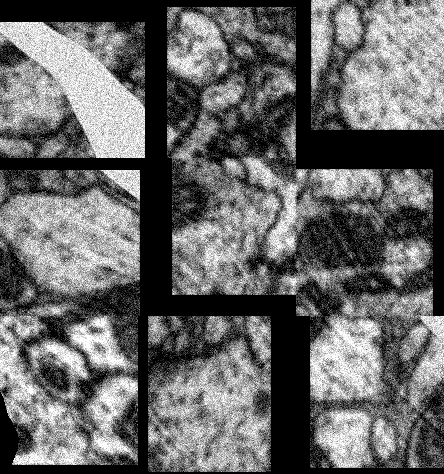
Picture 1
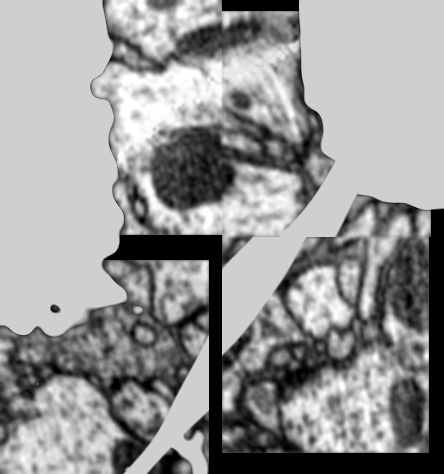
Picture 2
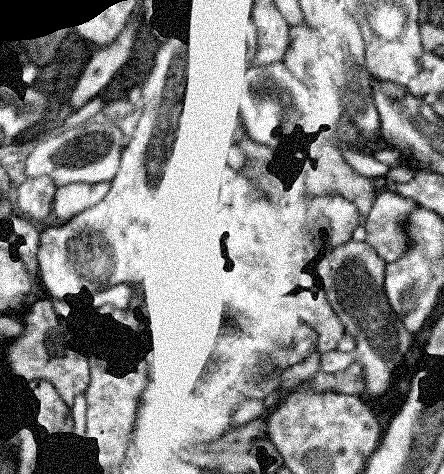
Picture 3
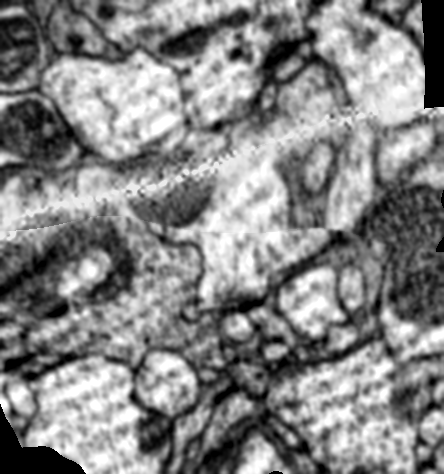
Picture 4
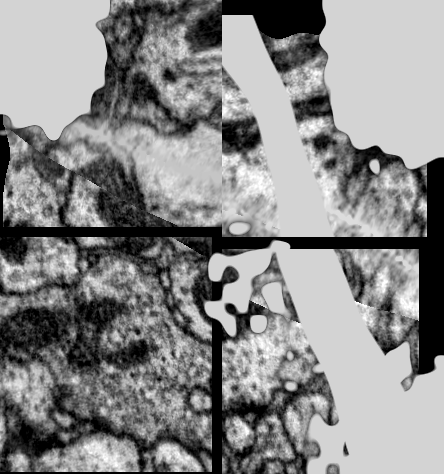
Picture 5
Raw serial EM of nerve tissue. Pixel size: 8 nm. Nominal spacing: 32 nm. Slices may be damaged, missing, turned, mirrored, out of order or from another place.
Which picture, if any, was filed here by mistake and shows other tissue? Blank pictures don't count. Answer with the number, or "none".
3

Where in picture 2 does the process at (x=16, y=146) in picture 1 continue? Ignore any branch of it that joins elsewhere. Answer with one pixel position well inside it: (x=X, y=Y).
(x=248, y=145)

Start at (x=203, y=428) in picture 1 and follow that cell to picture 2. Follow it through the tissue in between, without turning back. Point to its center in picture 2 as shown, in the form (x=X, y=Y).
(x=375, y=410)

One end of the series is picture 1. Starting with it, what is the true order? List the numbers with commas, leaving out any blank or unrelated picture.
1, 4, 5, 2

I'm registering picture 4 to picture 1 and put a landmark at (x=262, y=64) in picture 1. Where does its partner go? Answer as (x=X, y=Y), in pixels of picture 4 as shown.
(x=227, y=387)

